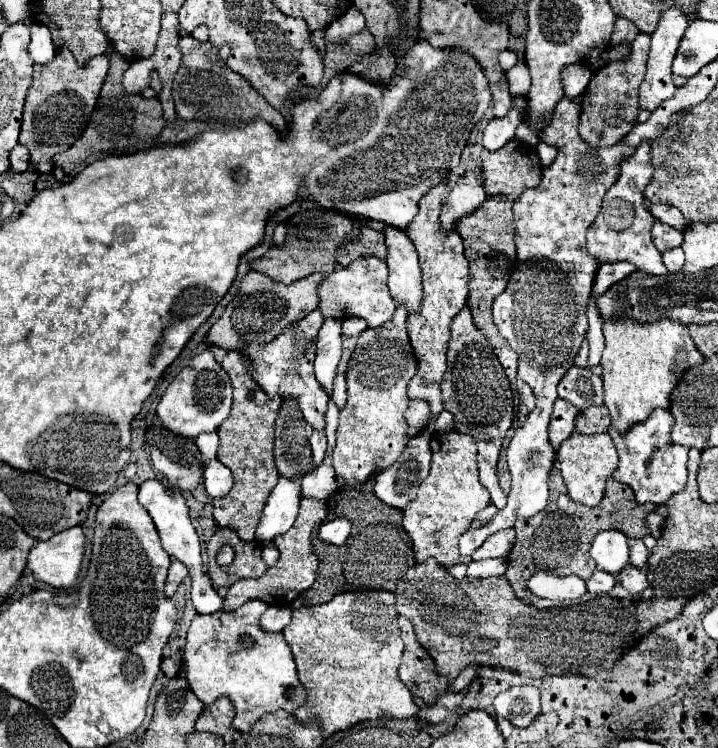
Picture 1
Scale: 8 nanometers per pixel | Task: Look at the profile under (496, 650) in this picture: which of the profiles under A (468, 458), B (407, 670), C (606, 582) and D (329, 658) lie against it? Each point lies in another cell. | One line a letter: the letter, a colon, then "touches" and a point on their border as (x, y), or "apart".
A: touches (435, 560)
B: touches (424, 647)
C: touches (598, 594)
D: touches (394, 603)

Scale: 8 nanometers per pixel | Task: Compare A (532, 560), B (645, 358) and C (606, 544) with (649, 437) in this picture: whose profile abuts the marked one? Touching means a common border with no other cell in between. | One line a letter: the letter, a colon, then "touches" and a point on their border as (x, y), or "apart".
A: touches (633, 492)
B: touches (641, 420)
C: apart

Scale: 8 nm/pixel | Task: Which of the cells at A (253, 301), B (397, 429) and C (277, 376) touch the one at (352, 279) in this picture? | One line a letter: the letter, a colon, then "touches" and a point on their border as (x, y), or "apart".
A: touches (318, 292)
B: touches (386, 322)
C: touches (321, 313)

